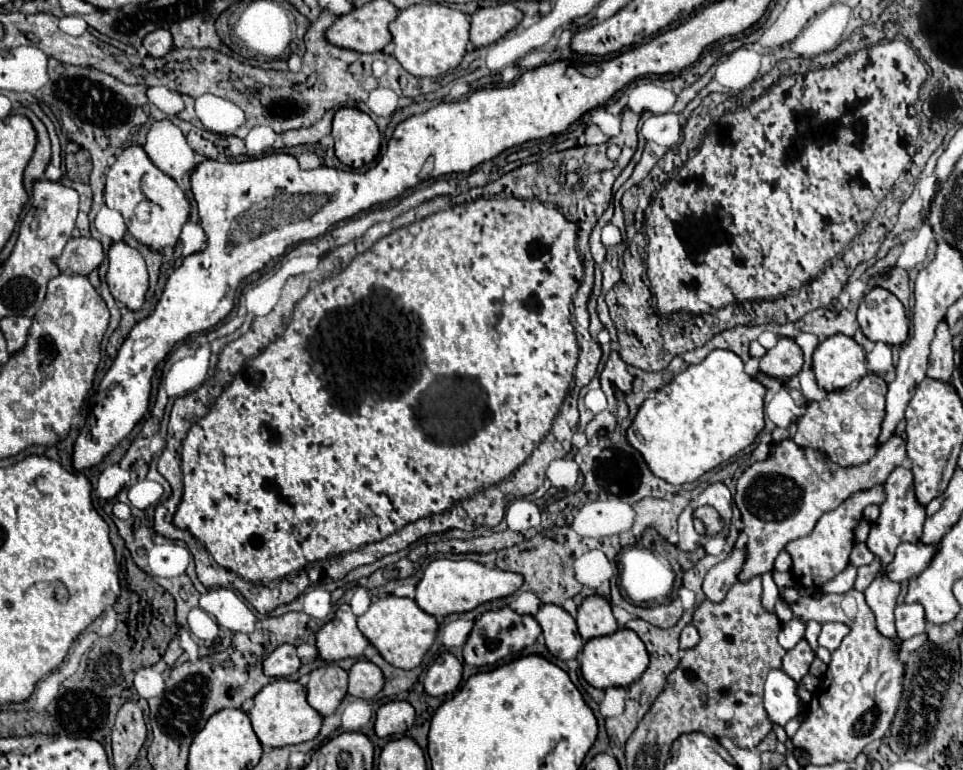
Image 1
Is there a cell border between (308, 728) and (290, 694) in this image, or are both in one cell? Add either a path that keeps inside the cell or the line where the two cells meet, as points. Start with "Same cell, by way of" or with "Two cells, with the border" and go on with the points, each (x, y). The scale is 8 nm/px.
Same cell, by way of (300, 710)

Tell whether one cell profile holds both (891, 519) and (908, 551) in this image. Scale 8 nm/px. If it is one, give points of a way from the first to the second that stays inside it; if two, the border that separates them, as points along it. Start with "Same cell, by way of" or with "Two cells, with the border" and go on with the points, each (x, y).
Two cells, with the border (885, 572), (886, 567), (889, 566), (889, 564), (893, 561), (894, 553), (897, 551), (897, 548), (903, 542), (916, 542), (917, 540), (921, 539)

